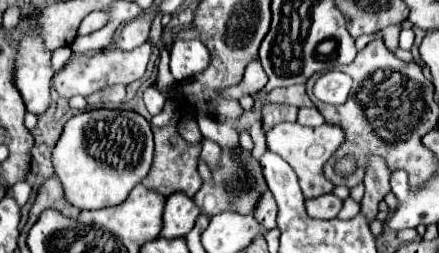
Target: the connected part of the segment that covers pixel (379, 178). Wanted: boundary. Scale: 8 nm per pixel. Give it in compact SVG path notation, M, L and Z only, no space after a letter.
M373 157L369 161L369 169L365 175L365 197L361 201L361 209L365 215L371 217L371 221L377 217L377 205L379 201L391 191L389 187L389 169L385 165L385 161L381 161L379 157Z

